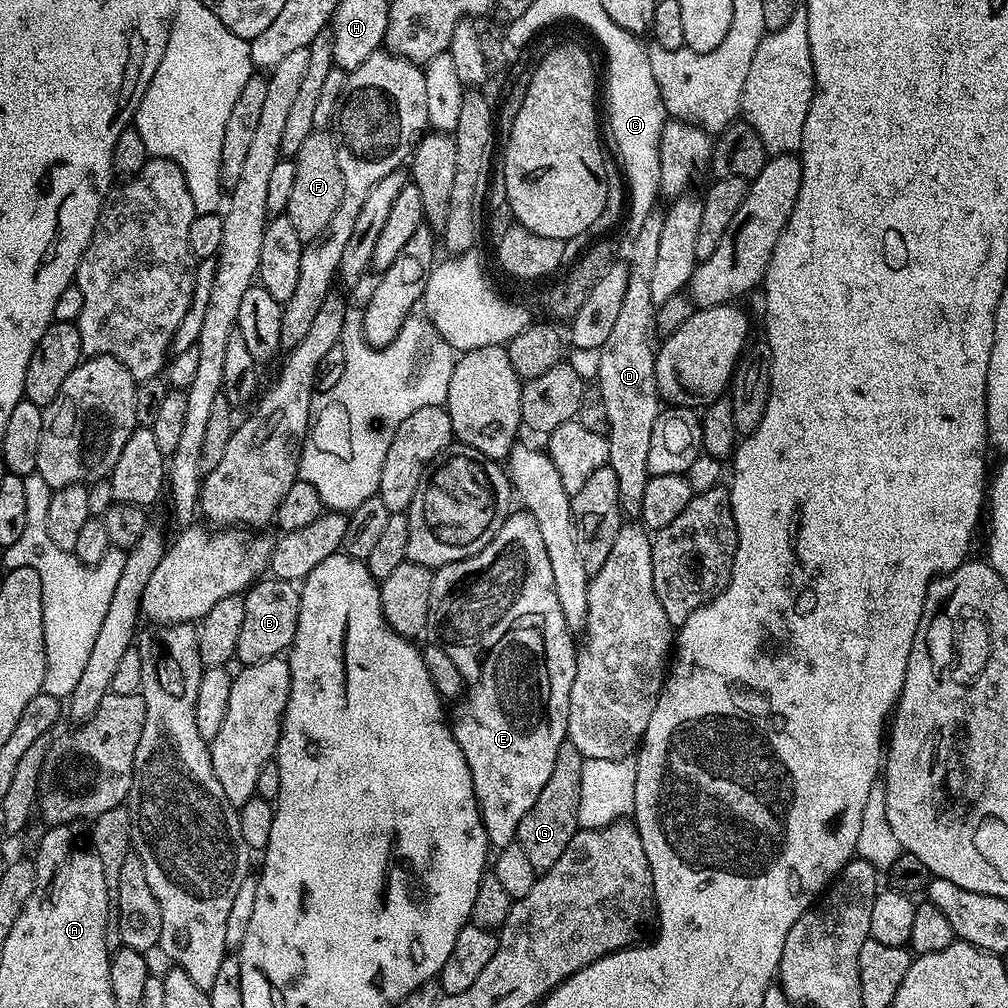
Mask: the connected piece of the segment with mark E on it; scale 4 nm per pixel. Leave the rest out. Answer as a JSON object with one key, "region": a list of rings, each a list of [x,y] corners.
{"region":[[[527,510],[519,511],[513,511],[509,515],[498,530],[498,534],[494,534],[494,538],[490,538],[490,542],[486,542],[486,546],[482,550],[478,550],[478,554],[435,569],[430,586],[430,612],[427,627],[427,631],[432,632],[431,639],[440,643],[442,650],[446,650],[446,654],[450,654],[450,658],[454,658],[454,666],[458,666],[460,676],[464,680],[466,691],[459,701],[461,704],[457,706],[456,713],[453,716],[451,713],[450,727],[466,758],[466,766],[470,766],[470,778],[474,786],[476,805],[488,835],[489,845],[496,850],[505,848],[515,841],[522,818],[526,818],[530,806],[534,806],[534,802],[538,802],[538,794],[542,794],[542,786],[546,786],[550,774],[554,774],[554,762],[558,758],[558,750],[566,742],[568,734],[570,686],[574,686],[578,655],[578,644],[576,648],[575,642],[572,641],[575,640],[574,633],[566,626],[562,606],[558,606],[558,594],[554,590],[554,570],[550,570],[550,557],[546,554],[546,542],[542,542],[542,534],[538,531],[538,522],[534,522],[534,518]]]}

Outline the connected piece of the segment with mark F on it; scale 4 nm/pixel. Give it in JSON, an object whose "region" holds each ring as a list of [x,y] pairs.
{"region":[[[313,130],[302,142],[302,150],[294,157],[294,191],[290,194],[290,202],[286,215],[294,222],[294,230],[298,230],[298,238],[305,242],[318,238],[326,226],[330,226],[330,218],[338,210],[344,193],[342,170],[338,170],[338,150],[336,138],[331,131]]]}

